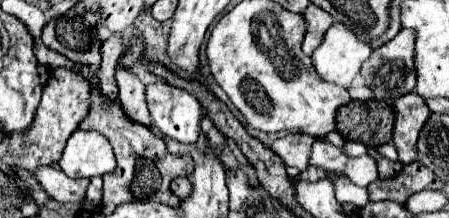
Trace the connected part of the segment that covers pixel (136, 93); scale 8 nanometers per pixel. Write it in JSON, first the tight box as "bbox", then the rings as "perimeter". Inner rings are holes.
{"bbox":[115,66,153,130],"perimeter":[[[117,66],[117,70],[115,70],[115,80],[119,86],[119,104],[125,112],[125,116],[131,122],[143,124],[153,130],[153,118],[145,104],[145,86],[133,74],[129,74],[129,70],[125,70],[121,66]]]}

